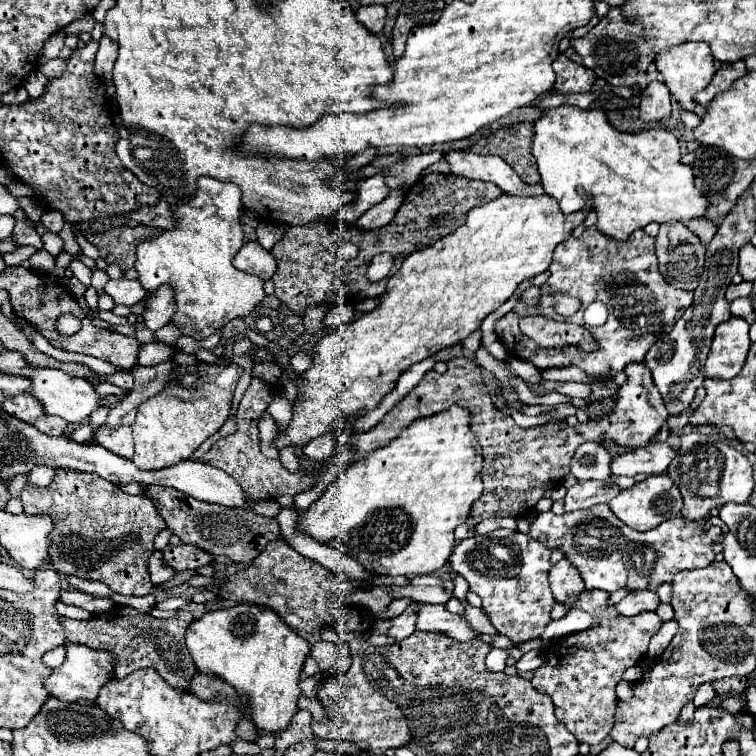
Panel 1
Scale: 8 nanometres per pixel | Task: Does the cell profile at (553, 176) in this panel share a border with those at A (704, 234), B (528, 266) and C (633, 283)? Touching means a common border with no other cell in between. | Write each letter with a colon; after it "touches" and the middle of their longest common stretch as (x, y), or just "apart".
A: touches (694, 218)
B: touches (560, 207)
C: touches (614, 237)

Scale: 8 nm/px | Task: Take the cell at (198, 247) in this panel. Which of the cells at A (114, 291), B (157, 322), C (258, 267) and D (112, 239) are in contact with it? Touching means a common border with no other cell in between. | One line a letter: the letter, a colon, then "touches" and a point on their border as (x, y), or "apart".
A: touches (142, 286)
B: touches (173, 297)
C: touches (243, 270)
D: touches (142, 241)

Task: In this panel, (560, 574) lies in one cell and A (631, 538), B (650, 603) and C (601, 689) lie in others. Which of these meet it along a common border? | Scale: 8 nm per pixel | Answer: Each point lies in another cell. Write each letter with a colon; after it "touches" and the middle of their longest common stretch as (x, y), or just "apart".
A: touches (578, 571)
B: apart
C: touches (578, 597)

